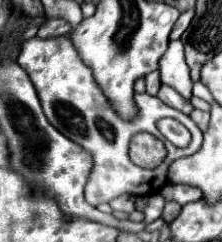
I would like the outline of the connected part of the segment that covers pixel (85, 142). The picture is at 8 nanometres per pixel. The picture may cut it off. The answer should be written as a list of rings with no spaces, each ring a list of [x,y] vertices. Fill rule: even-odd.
[[[69,34],[47,38],[47,40],[41,40],[41,38],[27,40],[21,48],[21,54],[19,54],[17,62],[29,74],[31,82],[35,84],[35,90],[37,90],[37,96],[41,100],[41,106],[45,110],[47,120],[63,136],[77,142],[93,158],[91,178],[85,186],[85,198],[93,206],[99,206],[103,202],[111,202],[113,198],[117,198],[121,194],[149,196],[153,192],[159,192],[167,182],[169,164],[173,160],[181,158],[181,156],[195,154],[203,144],[203,132],[197,128],[197,124],[189,116],[185,116],[183,112],[163,104],[157,96],[135,94],[135,104],[137,104],[135,118],[125,120],[125,118],[117,116],[117,112],[113,110],[113,106],[109,104],[109,100],[101,92],[99,84],[93,80],[91,68],[81,60],[81,56],[77,56],[77,48],[73,48],[73,42],[69,40]],[[165,116],[181,120],[189,128],[189,132],[193,134],[191,144],[187,148],[177,148],[177,146],[173,146],[171,142],[165,140],[165,146],[167,146],[169,154],[163,160],[163,164],[159,164],[153,170],[135,166],[129,158],[131,138],[139,132],[153,132],[155,136],[159,136],[157,120],[161,120]]]

